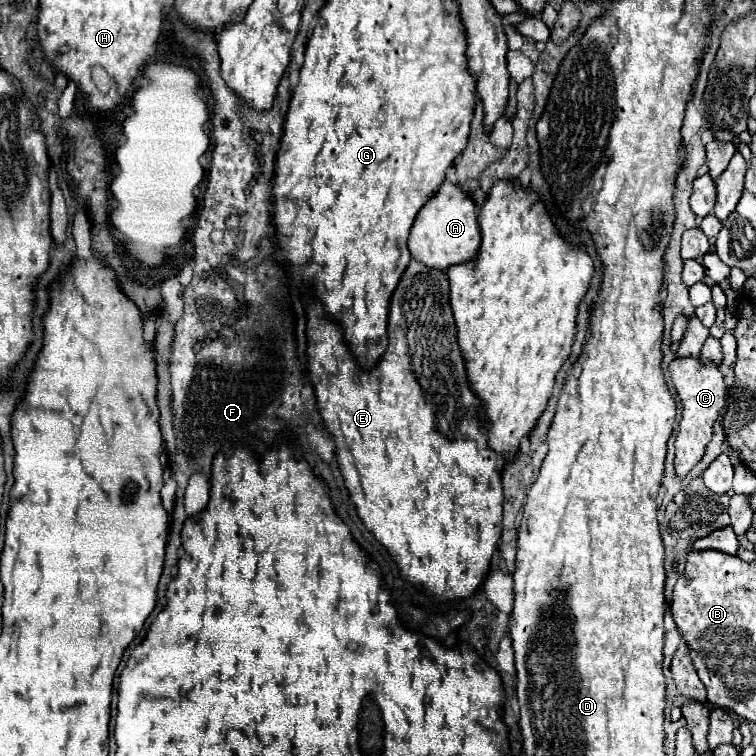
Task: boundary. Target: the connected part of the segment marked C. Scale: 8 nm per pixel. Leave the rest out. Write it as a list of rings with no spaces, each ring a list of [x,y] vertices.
[[[676,358],[670,364],[670,378],[676,386],[680,404],[682,404],[682,420],[680,430],[676,434],[676,478],[682,480],[694,464],[700,462],[700,458],[706,452],[706,446],[712,440],[712,426],[718,420],[718,416],[726,414],[726,384],[722,378],[722,372],[714,364],[702,364],[698,358]]]

